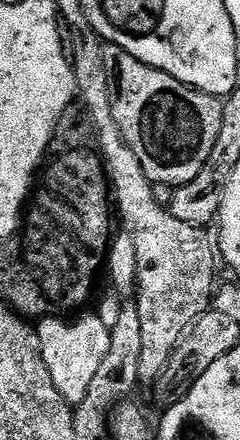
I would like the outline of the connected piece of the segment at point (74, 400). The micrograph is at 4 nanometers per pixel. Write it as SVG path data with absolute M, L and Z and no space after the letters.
M43 317L35 325L39 347L43 351L43 363L47 363L47 371L51 371L51 383L55 383L55 391L59 391L71 407L76 407L83 395L87 395L87 387L91 387L91 379L95 379L95 371L99 371L99 363L103 363L103 355L107 355L109 346L110 330L103 327L99 317L80 317Z

